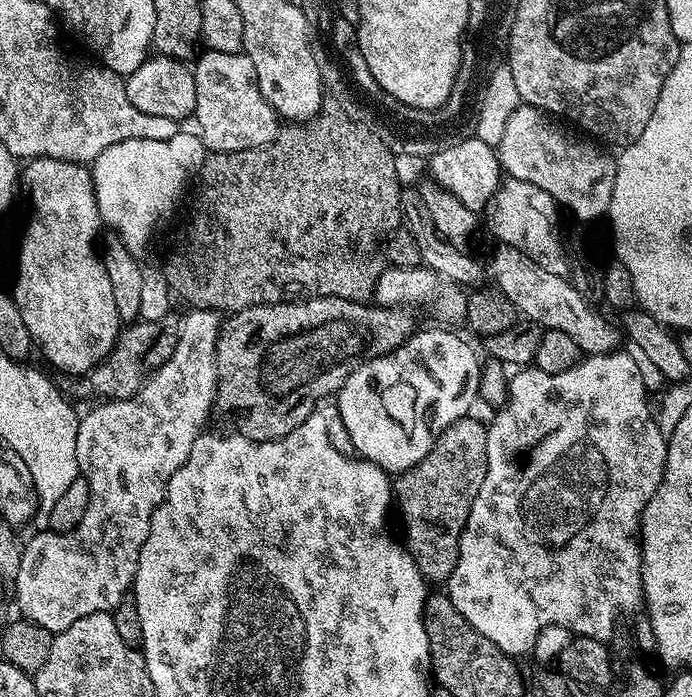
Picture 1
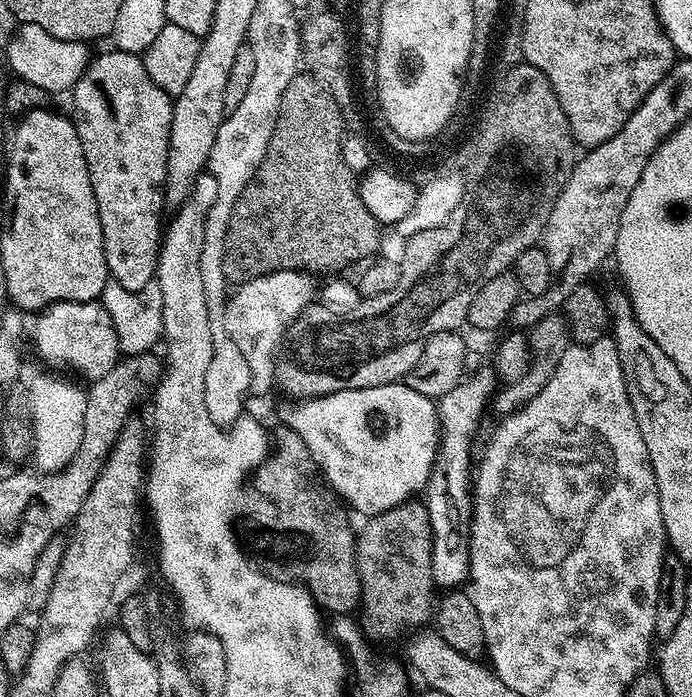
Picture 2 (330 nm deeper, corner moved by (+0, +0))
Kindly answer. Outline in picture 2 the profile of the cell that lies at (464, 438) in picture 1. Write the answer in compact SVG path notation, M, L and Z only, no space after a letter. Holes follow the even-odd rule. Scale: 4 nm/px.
M413 498L403 504L394 506L385 512L379 512L376 516L367 517L363 521L364 525L359 525L356 532L356 569L358 570L358 578L360 579L360 607L358 609L358 623L361 633L367 636L369 641L376 640L396 640L400 635L411 633L413 630L420 630L425 627L424 624L433 619L434 616L434 585L432 583L432 567L430 566L430 554L432 553L432 522L428 507L419 499Z

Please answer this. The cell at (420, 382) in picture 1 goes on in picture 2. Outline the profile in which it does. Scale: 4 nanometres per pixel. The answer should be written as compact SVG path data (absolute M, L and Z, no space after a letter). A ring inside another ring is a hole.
M397 382L338 390L289 405L284 412L283 423L295 430L302 442L306 442L328 487L353 513L361 512L364 518L376 516L413 499L427 488L440 445L440 417L437 401L433 397L418 394L418 390L410 390L408 384Z

